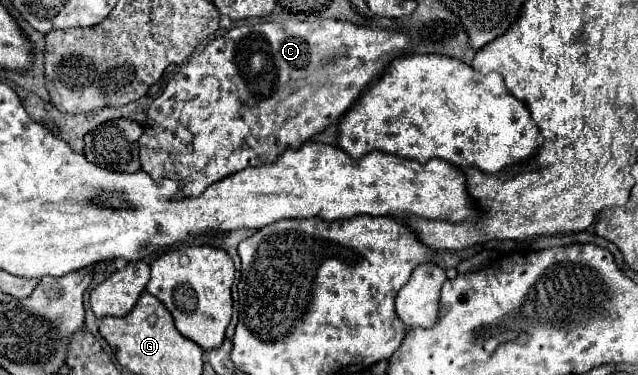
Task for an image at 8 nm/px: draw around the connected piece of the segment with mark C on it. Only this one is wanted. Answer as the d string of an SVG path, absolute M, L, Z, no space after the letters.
M321 19L315 23L307 23L307 21L263 21L263 23L255 23L255 25L239 25L231 31L225 33L225 37L215 37L213 41L207 43L207 47L199 53L193 55L187 65L183 65L167 83L167 87L163 89L163 93L153 99L151 107L149 107L149 115L147 115L147 123L143 127L143 135L139 137L139 151L141 151L141 167L143 171L151 173L153 177L169 177L173 181L185 181L185 195L199 195L207 185L229 177L231 173L237 173L241 169L249 167L257 167L263 165L265 161L275 161L277 155L281 155L281 151L293 147L293 145L301 145L305 141L309 141L311 137L315 137L317 133L321 133L325 127L329 127L331 123L335 123L351 105L353 101L359 97L359 93L371 85L385 69L387 65L403 55L405 51L411 51L413 43L407 35L403 33L395 33L395 31L383 31L383 29L365 29L359 25L353 25L349 21L335 21L335 19Z

